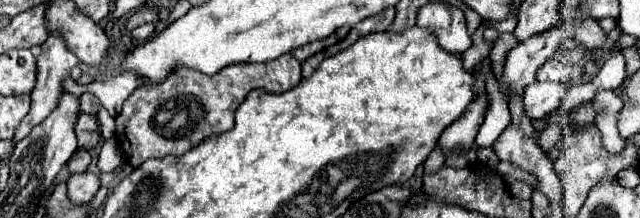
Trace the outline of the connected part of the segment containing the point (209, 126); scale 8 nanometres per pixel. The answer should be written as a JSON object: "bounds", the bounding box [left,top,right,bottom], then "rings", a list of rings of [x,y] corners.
{"bounds":[116,54,302,168],"rings":[[[284,54],[264,64],[232,64],[214,76],[192,68],[178,68],[162,84],[136,88],[116,118],[116,138],[128,164],[136,168],[148,158],[164,158],[168,154],[182,156],[212,134],[232,130],[234,112],[250,90],[258,88],[268,94],[286,92],[300,82],[300,68],[302,64],[292,54]]]}

